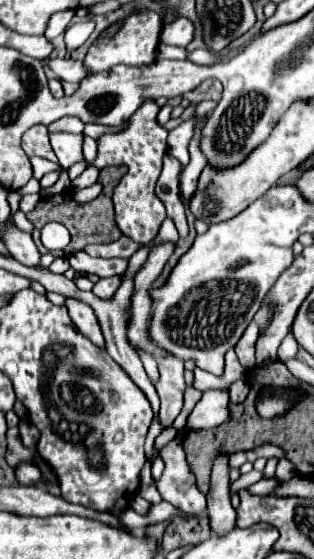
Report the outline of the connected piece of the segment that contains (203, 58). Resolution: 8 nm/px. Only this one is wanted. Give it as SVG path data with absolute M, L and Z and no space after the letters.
M195 49L193 53L189 53L187 59L193 61L193 63L197 63L197 65L211 65L211 63L217 63L221 57L217 53L207 51L207 49Z

